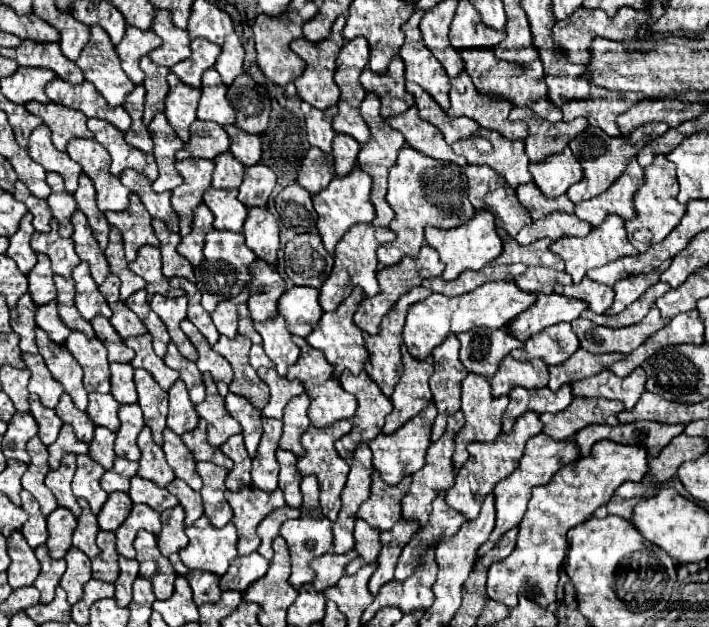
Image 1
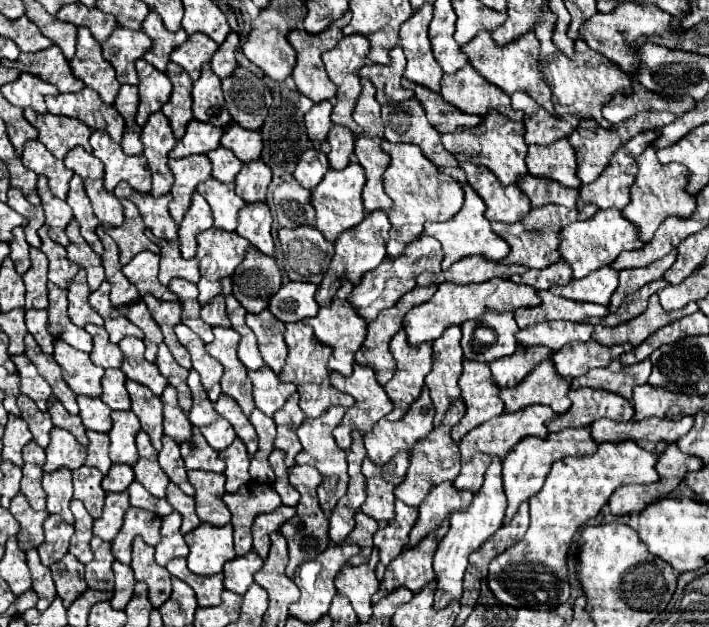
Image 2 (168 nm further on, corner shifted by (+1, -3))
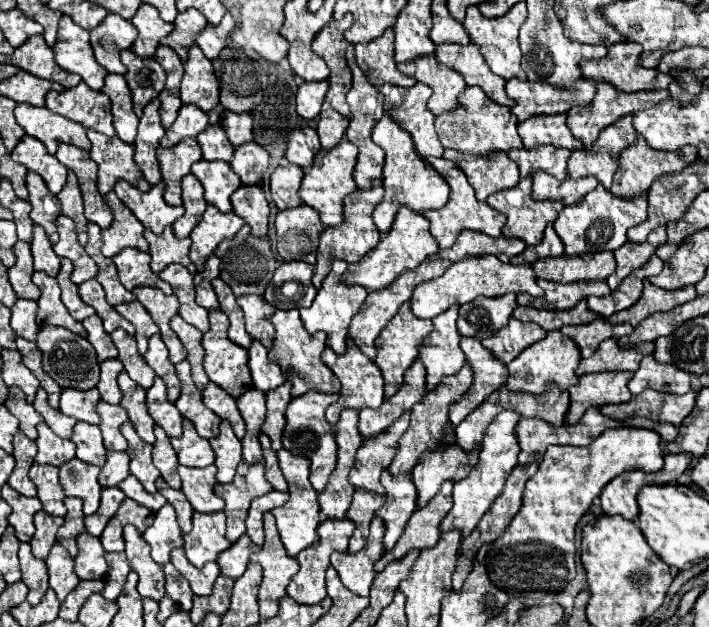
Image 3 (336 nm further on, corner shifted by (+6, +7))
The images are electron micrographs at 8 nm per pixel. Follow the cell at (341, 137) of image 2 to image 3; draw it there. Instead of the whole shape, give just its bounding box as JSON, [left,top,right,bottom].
[316,104,350,150]

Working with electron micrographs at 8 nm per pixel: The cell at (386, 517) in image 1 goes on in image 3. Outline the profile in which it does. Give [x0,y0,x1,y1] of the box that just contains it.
[350,412,410,494]

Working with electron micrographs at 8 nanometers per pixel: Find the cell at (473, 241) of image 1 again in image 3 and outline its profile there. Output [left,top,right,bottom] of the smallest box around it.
[424,156,504,250]

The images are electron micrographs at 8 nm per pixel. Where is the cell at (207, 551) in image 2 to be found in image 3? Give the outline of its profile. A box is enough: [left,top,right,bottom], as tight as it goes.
[184,512,230,566]

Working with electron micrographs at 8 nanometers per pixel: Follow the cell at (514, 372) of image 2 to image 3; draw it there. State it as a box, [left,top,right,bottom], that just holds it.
[482,318,546,364]

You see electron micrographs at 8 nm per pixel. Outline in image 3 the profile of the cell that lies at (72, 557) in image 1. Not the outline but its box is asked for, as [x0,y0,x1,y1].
[46,544,80,602]

